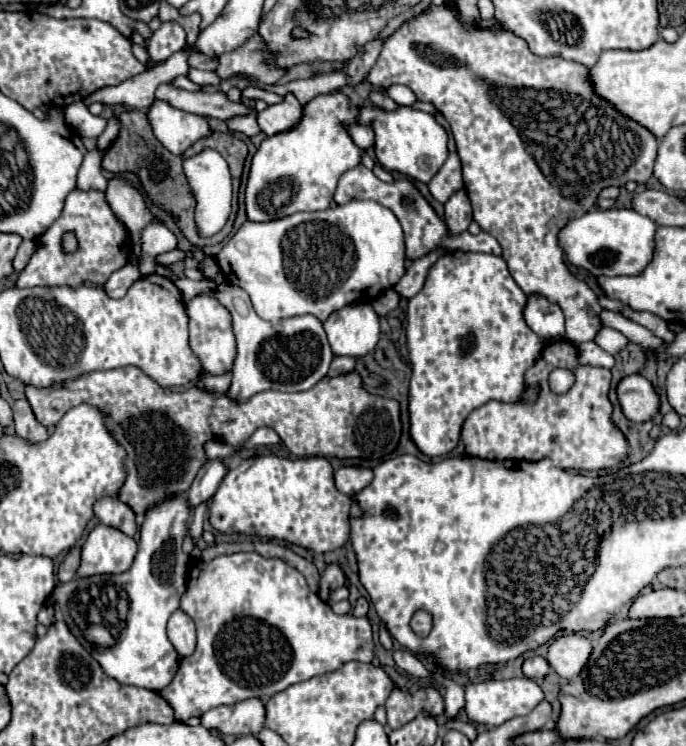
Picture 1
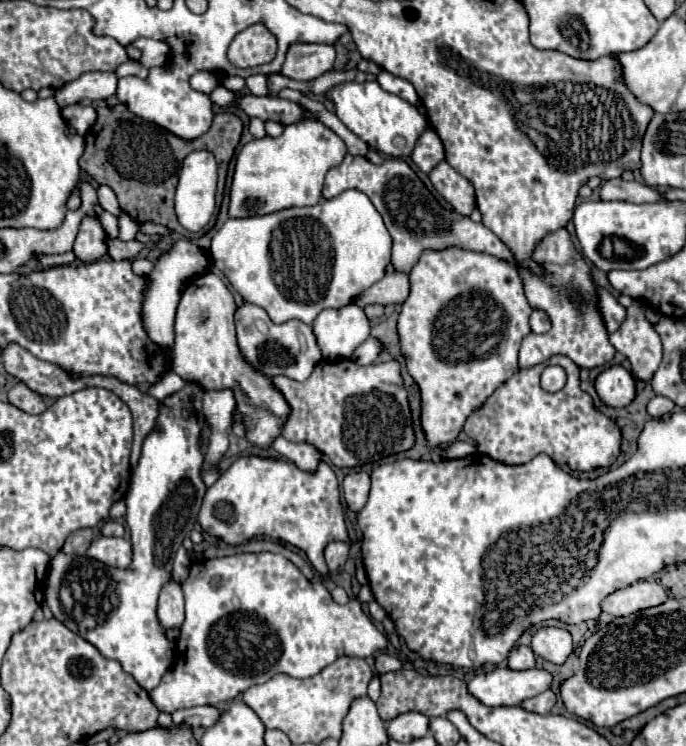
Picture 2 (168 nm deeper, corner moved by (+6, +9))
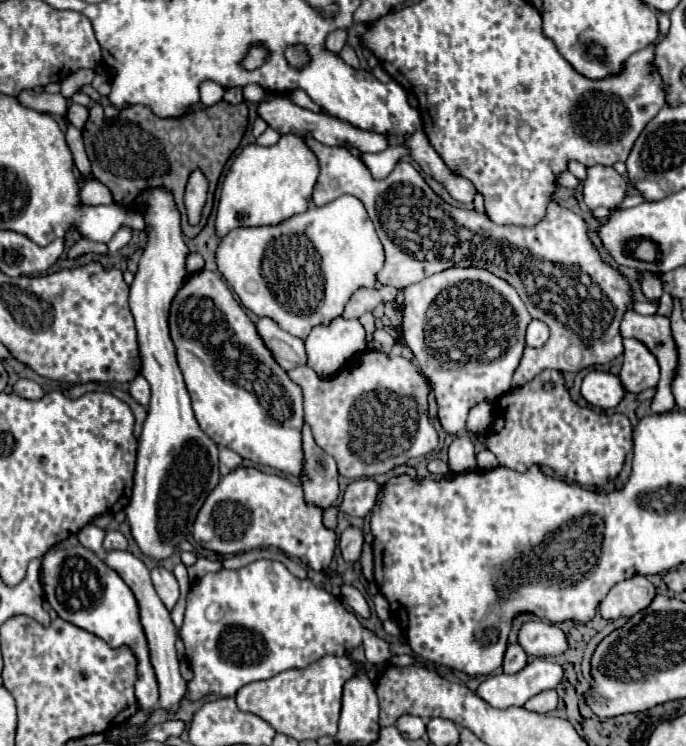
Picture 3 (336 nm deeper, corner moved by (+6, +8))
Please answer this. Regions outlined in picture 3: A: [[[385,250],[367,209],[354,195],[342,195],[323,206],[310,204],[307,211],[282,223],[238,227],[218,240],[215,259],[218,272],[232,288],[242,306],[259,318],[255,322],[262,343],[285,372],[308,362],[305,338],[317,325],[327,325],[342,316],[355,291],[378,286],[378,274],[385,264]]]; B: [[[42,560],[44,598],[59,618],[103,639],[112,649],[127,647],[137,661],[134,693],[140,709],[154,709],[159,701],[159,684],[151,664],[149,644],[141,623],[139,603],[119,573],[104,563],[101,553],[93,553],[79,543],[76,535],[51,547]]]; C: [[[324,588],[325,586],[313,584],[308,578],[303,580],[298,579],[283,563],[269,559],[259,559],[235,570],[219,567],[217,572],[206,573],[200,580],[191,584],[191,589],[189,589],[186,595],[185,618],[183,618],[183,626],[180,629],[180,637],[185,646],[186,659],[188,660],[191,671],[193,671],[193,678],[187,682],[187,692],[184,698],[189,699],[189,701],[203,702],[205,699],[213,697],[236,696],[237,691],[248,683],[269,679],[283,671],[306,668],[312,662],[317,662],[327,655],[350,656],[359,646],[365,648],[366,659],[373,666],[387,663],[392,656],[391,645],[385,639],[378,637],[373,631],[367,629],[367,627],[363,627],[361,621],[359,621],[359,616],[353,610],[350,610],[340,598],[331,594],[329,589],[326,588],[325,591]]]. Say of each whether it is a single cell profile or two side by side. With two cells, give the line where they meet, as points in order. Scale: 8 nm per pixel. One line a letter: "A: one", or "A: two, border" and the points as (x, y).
A: two, border (259, 318), (261, 316), (268, 316), (282, 329), (304, 339)
B: one
C: one

